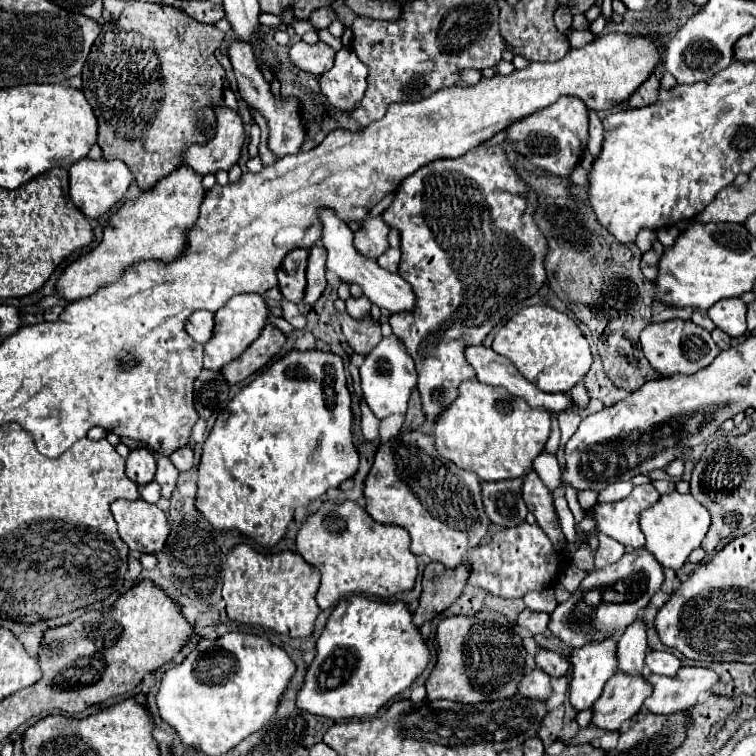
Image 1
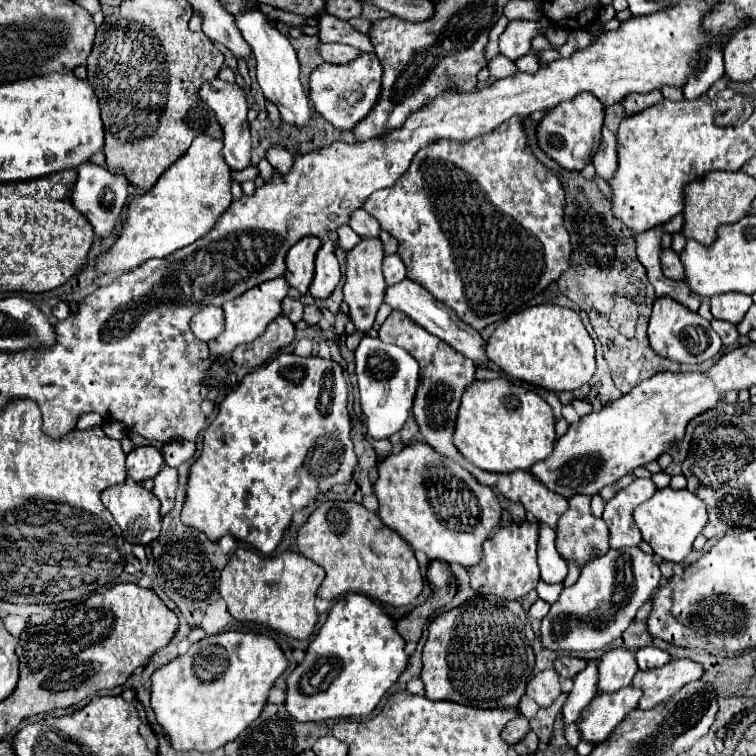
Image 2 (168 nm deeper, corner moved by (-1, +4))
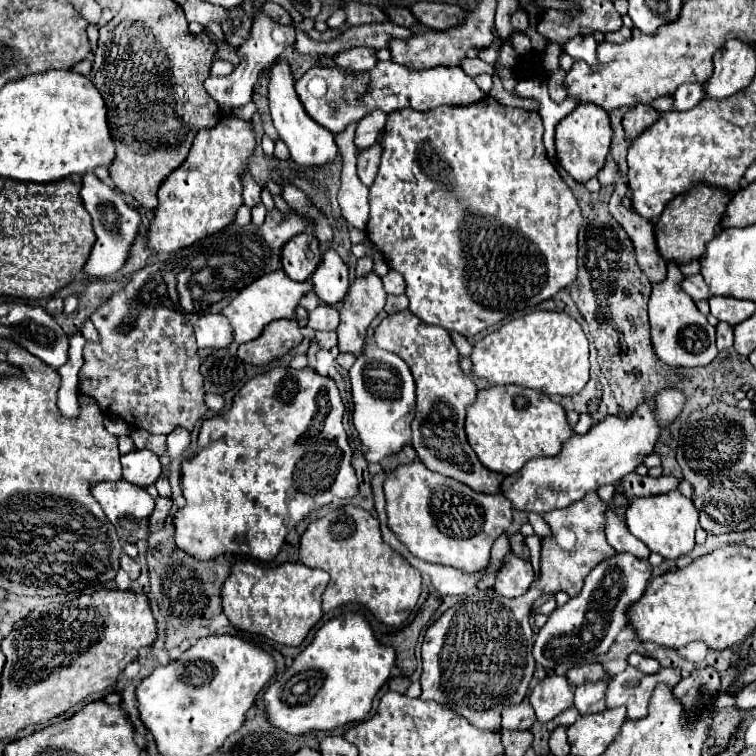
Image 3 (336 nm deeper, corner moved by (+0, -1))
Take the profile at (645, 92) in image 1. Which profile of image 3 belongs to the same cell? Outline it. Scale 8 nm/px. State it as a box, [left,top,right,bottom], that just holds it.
[622,104,660,140]

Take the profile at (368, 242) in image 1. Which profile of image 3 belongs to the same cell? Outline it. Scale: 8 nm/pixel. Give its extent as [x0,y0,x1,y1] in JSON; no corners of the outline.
[338,272,386,356]

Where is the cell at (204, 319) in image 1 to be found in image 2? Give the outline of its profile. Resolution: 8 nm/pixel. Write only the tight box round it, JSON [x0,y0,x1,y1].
[191,305,223,341]

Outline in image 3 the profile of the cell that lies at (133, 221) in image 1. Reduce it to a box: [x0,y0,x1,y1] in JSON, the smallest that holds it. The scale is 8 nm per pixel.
[146,116,256,254]

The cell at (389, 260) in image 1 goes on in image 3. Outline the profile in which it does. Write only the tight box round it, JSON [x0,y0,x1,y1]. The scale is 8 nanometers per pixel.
[382,270,406,294]

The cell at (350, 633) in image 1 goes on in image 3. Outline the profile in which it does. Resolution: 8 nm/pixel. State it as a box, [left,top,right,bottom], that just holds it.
[264,612,396,734]

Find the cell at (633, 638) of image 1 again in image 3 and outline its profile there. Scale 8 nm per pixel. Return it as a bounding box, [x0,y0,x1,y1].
[574,674,612,714]

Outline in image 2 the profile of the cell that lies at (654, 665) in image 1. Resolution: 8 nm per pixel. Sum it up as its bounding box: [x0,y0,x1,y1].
[635,647,671,669]

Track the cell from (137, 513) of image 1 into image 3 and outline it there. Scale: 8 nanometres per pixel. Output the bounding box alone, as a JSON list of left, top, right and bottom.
[92,480,154,544]

